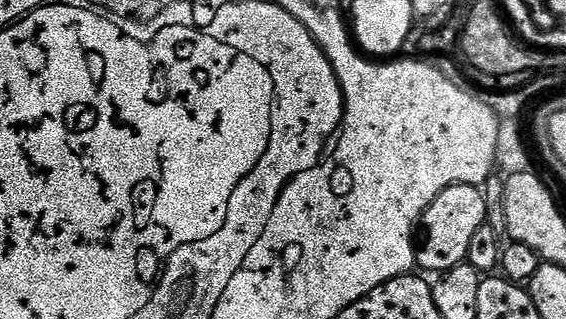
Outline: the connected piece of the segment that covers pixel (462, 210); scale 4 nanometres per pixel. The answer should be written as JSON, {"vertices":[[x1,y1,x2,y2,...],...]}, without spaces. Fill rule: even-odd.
{"vertices":[[476,184,447,186,421,215,419,228,425,231,425,241,420,241,415,252,415,264,422,273,440,274,467,261,467,249,475,230,486,224,487,202,485,193],[422,268,422,269,421,269]]}

